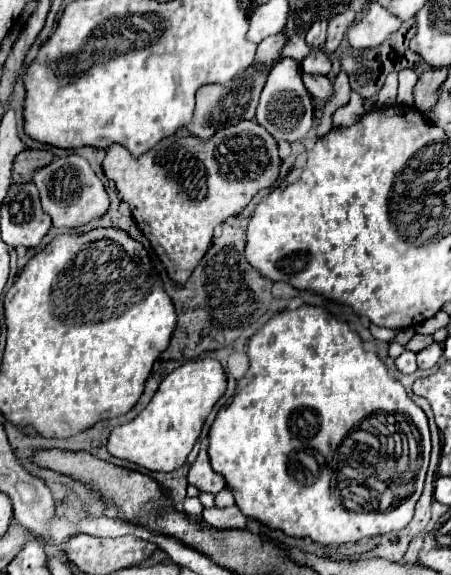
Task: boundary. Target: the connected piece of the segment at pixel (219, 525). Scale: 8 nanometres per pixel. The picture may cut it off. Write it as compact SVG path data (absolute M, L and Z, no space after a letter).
M236 505L220 509L220 507L210 507L202 513L202 519L212 527L212 529L244 529L246 527L246 517L240 513Z

